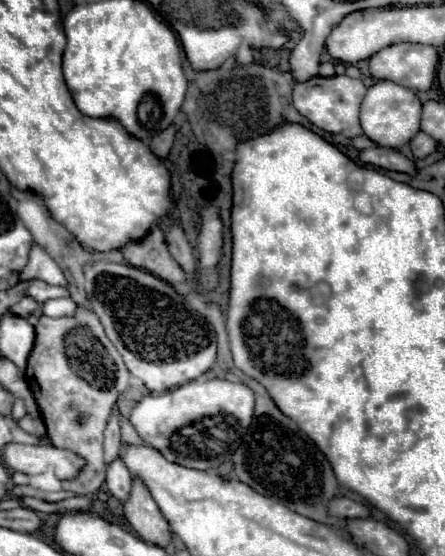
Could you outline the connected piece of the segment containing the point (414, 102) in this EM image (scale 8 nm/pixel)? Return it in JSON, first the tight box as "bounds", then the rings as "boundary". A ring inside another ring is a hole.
{"bounds":[360,81,422,149],"boundary":[[[376,81],[362,101],[360,123],[364,133],[380,147],[398,149],[404,143],[408,143],[416,135],[416,131],[420,131],[420,113],[422,103],[412,89],[406,89],[394,81]]]}

